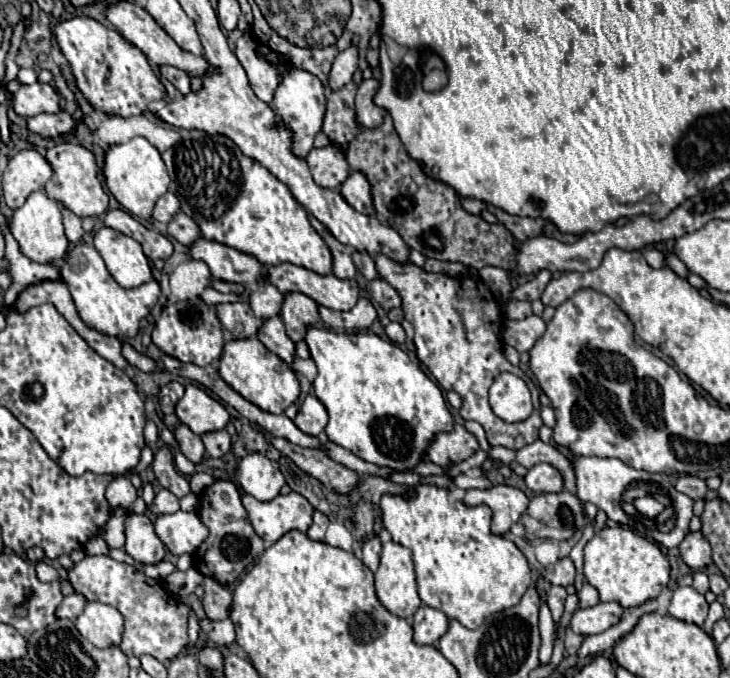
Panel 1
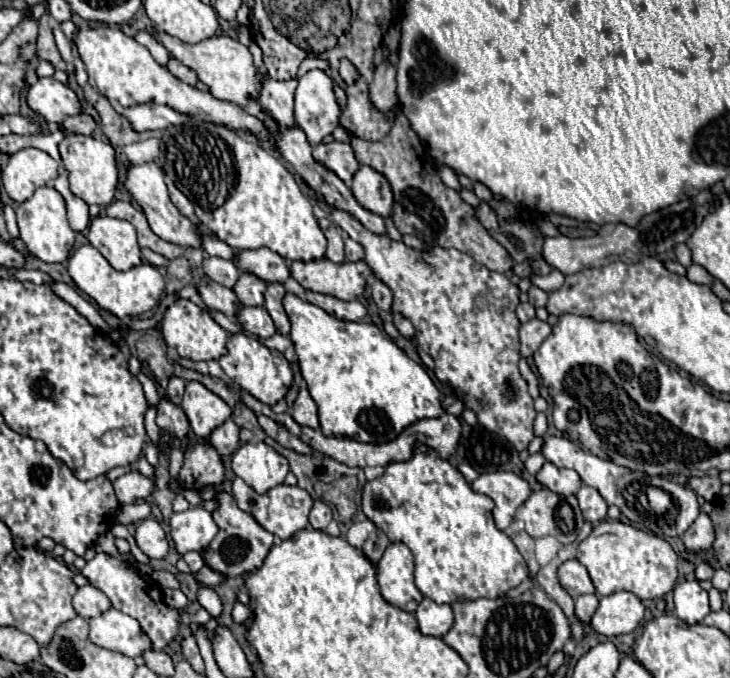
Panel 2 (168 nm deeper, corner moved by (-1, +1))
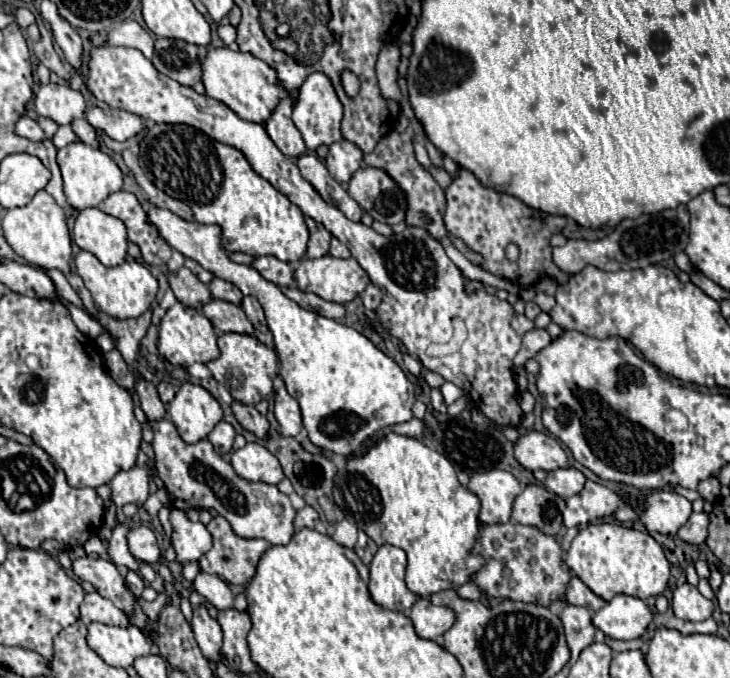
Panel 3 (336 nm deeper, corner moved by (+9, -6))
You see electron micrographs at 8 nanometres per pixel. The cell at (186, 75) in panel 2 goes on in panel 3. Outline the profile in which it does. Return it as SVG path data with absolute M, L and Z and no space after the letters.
M158 37L154 41L154 55L152 63L154 67L168 75L170 79L182 83L182 85L196 85L202 75L200 63L204 61L204 55L208 53L206 47L190 45L176 39L164 39Z

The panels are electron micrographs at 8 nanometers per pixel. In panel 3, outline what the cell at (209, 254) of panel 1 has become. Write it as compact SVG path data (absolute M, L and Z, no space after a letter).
M258 257L252 267L268 281L280 285L280 287L290 287L294 285L294 273L292 267L276 257Z

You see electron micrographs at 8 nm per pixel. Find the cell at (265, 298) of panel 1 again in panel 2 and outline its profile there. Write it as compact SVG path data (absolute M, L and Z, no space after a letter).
M242 272L234 286L234 292L244 306L262 306L262 296L266 294L266 284L260 278Z

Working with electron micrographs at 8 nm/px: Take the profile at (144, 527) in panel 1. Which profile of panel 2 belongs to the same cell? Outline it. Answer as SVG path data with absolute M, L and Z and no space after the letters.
M146 518L140 520L136 524L136 544L138 548L154 560L162 560L166 558L166 550L168 550L168 540L166 534L162 530L162 526L154 520L154 518Z

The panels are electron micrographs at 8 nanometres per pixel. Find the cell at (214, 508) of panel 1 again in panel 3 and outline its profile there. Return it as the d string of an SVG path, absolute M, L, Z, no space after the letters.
M214 517L206 529L210 531L210 535L214 537L214 547L200 559L200 569L204 573L212 573L212 575L218 575L220 579L232 583L232 585L246 585L254 573L256 573L256 565L262 557L262 553L268 549L268 541L264 539L242 539L238 537L230 523L224 519L224 517Z

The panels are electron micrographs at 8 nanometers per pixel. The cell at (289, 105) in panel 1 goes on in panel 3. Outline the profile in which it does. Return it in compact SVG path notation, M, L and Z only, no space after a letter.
M324 73L308 75L308 79L300 87L298 105L294 107L294 113L292 113L294 125L300 129L304 141L306 141L306 147L310 151L314 151L320 145L332 145L332 143L340 141L342 139L342 133L340 133L342 115L344 115L344 109L332 87L332 81Z

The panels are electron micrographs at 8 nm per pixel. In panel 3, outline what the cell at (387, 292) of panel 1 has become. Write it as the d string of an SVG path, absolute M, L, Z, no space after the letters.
M370 283L362 293L362 301L364 301L366 309L376 309L382 303L382 291Z

